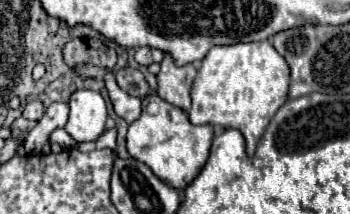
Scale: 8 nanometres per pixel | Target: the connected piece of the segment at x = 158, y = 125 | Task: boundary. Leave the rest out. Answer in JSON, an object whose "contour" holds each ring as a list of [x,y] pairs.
{"contour":[[[158,95],[146,97],[144,105],[148,101],[156,101],[160,111],[156,115],[148,115],[144,109],[140,119],[136,119],[128,125],[128,135],[126,135],[128,153],[134,159],[146,163],[154,171],[156,177],[160,177],[174,189],[184,189],[200,173],[200,169],[204,167],[204,163],[210,155],[214,127],[212,125],[192,125],[186,111],[170,105],[168,101],[160,99]]]}

